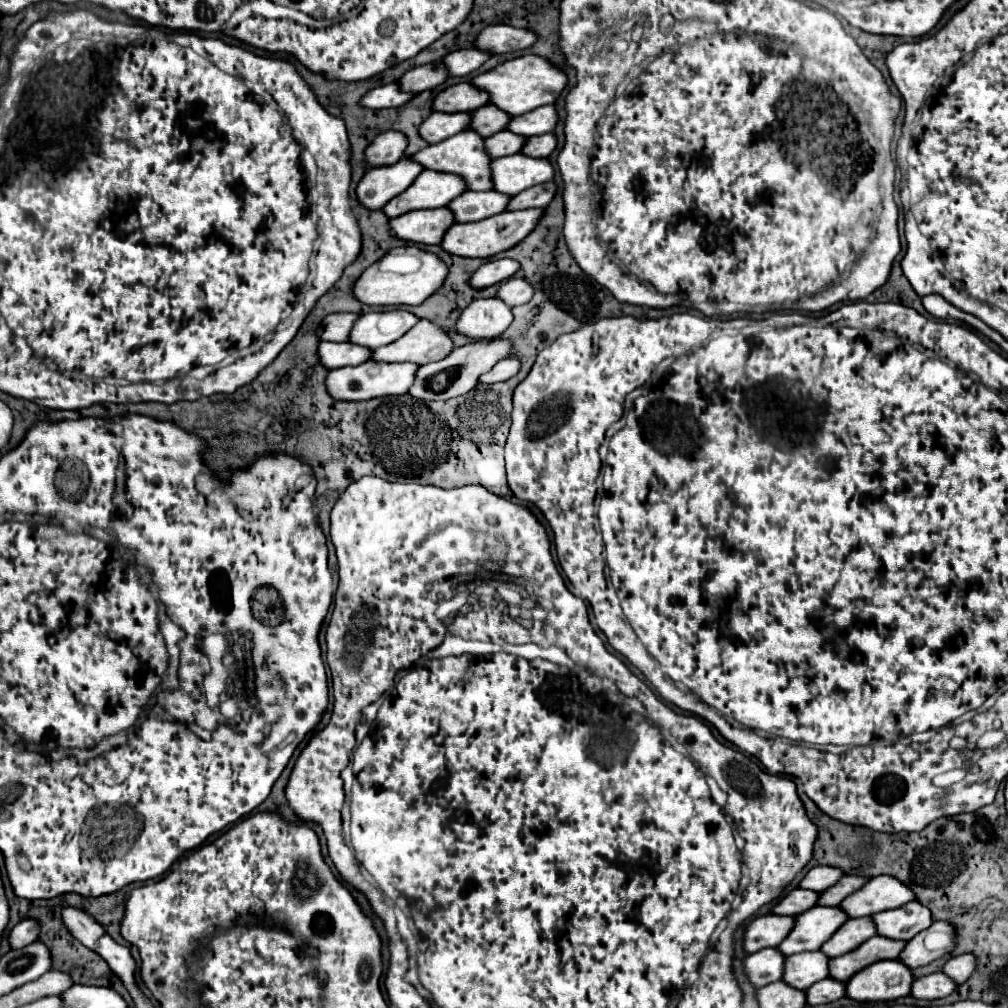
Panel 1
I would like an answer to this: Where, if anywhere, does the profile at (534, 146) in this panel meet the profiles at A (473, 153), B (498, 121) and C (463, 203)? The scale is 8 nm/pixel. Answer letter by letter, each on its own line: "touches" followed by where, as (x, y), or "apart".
A: apart
B: apart
C: apart

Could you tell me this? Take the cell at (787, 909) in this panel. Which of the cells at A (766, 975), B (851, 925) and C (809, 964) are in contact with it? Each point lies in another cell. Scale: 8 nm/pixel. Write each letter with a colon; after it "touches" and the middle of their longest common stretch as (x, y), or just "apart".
A: apart
B: apart
C: apart

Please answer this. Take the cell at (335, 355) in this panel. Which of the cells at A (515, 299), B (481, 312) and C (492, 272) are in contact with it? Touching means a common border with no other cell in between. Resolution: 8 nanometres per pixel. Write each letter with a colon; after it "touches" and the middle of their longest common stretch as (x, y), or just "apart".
A: apart
B: apart
C: apart

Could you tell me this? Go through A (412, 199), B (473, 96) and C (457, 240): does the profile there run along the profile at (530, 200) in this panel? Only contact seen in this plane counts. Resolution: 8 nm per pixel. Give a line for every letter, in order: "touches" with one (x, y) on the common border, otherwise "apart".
A: apart
B: apart
C: touches (524, 208)

